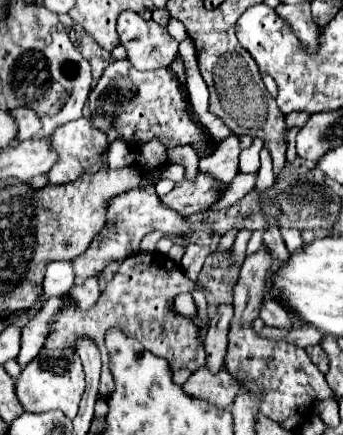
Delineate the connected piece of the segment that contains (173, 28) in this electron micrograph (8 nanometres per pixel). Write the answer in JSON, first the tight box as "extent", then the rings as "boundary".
{"extent":[166,17,187,43],"boundary":[[[173,17],[169,19],[166,29],[178,43],[187,37],[187,32],[183,23]]]}

